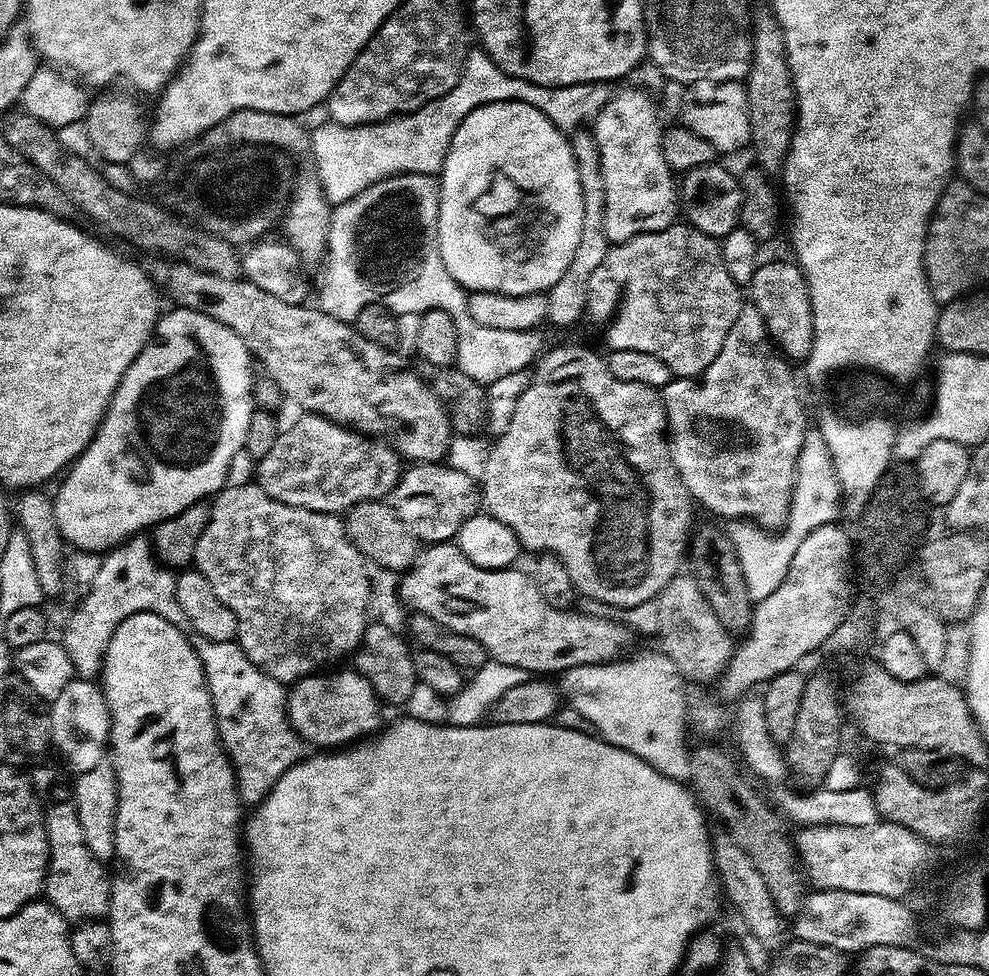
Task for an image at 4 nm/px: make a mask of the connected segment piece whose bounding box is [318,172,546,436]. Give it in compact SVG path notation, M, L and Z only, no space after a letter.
M417 172L388 176L374 182L374 186L366 186L362 194L335 205L328 227L328 250L318 307L327 316L345 322L355 321L364 306L376 301L401 317L415 317L431 308L446 310L458 330L455 367L488 386L486 428L497 436L510 426L517 400L531 380L531 373L523 368L528 363L529 367L545 351L543 331L490 330L470 318L468 292L450 278L450 270L446 270L446 262L442 262L438 246L439 209L437 177Z

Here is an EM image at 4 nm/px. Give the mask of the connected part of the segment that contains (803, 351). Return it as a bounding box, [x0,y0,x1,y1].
[750,260,812,362]

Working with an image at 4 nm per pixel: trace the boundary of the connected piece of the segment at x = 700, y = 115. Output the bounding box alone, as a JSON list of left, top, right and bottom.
[678,80,750,153]

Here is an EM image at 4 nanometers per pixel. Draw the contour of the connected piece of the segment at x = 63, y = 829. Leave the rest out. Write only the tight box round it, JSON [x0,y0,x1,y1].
[43,803,112,922]

